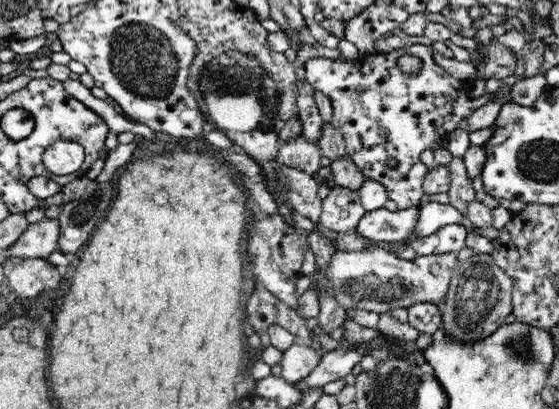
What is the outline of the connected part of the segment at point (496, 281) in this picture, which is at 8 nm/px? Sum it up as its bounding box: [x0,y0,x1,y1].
[441,254,512,344]

